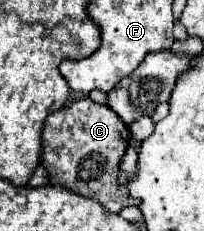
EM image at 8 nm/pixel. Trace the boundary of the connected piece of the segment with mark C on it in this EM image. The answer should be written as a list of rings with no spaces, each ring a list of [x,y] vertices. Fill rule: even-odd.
[[[88,97],[78,99],[72,105],[50,113],[46,119],[42,133],[42,165],[46,167],[52,185],[90,197],[110,213],[120,213],[124,207],[140,205],[138,199],[130,197],[128,187],[118,183],[120,161],[128,149],[128,139],[128,127],[108,105],[98,105]]]

